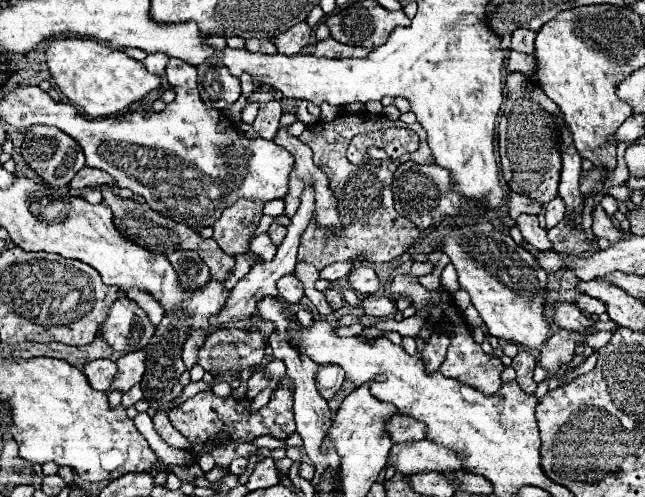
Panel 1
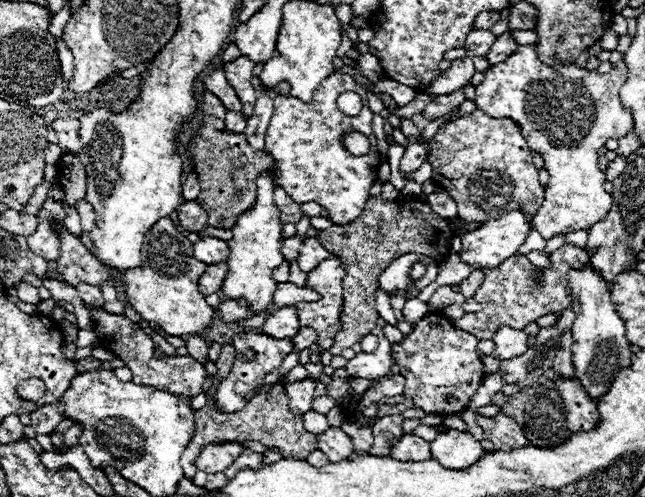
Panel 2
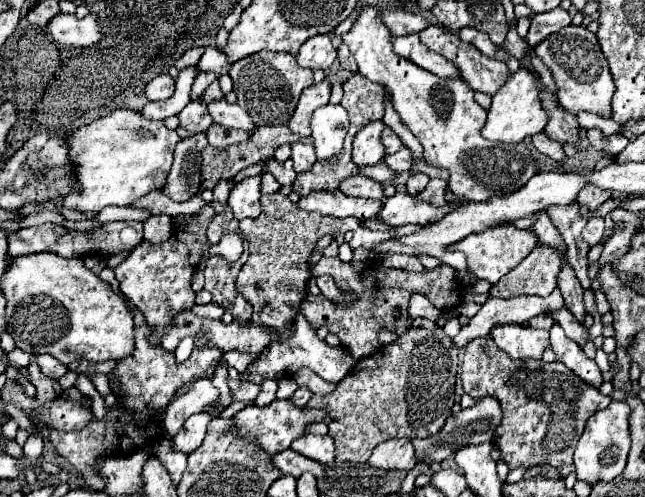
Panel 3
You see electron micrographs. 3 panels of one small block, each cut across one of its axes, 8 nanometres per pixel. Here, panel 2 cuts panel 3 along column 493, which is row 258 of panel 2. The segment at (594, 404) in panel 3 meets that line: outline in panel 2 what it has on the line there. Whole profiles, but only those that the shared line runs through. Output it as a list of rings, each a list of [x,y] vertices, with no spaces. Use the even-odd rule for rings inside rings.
[[[370,196],[362,216],[352,220],[346,226],[332,226],[320,232],[318,240],[328,248],[330,254],[342,256],[342,264],[346,264],[346,276],[342,280],[344,286],[344,306],[342,306],[342,330],[336,336],[330,352],[338,356],[342,350],[350,348],[364,336],[372,332],[378,322],[374,294],[378,290],[378,276],[402,254],[426,254],[442,260],[450,250],[452,240],[452,224],[446,218],[440,218],[430,210],[430,206],[422,200],[400,200],[386,202],[382,196]]]

